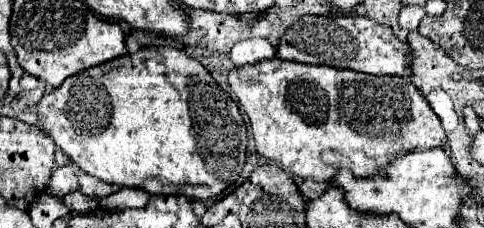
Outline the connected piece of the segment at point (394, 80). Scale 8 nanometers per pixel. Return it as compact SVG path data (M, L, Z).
M273 58L231 70L229 86L249 116L257 152L269 160L275 160L283 170L301 178L313 178L321 184L327 184L341 168L351 170L357 178L369 178L381 168L387 168L389 162L401 154L431 150L437 146L443 148L447 144L439 116L429 108L425 96L407 78L369 76L363 72Z

